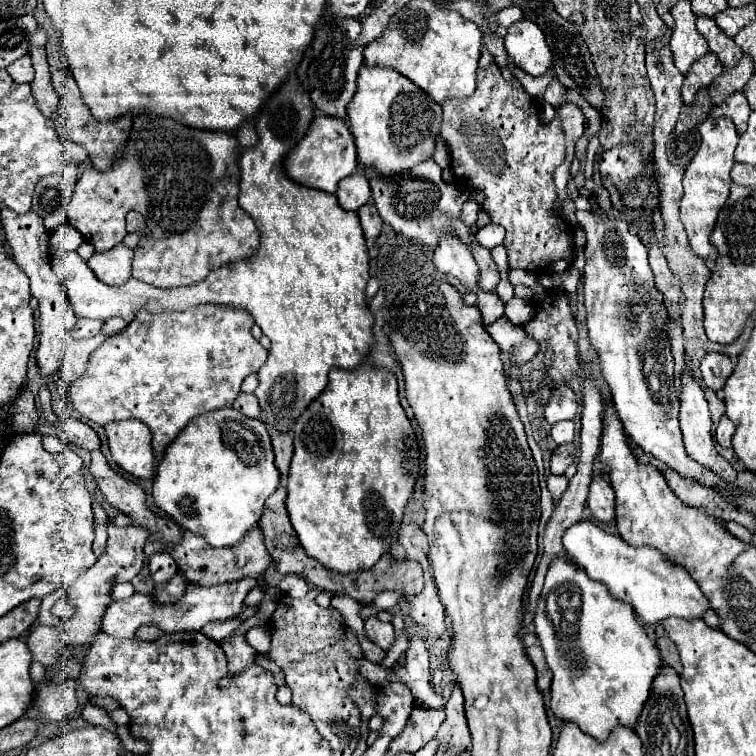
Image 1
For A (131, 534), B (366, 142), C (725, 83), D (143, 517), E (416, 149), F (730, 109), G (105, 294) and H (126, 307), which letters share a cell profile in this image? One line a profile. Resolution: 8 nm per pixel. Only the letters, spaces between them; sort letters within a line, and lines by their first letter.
A
B E
C
D
F
G H

